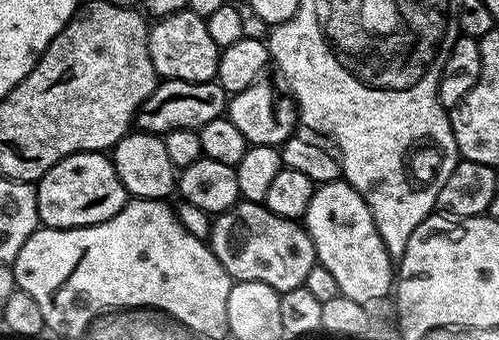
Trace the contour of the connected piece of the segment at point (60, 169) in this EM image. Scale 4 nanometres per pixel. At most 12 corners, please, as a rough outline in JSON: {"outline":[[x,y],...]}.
{"outline":[[107,153],[66,156],[35,183],[50,230],[102,224],[130,200]]}

